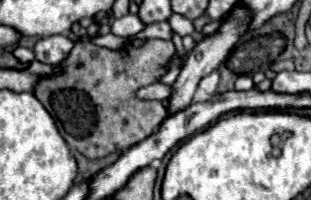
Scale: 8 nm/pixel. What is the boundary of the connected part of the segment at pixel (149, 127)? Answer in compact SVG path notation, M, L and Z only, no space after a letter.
M158 38L146 40L142 48L128 44L124 50L108 50L92 42L76 42L68 60L62 62L64 74L40 80L36 86L36 98L52 114L62 138L84 156L96 160L112 152L124 152L146 140L166 118L166 108L160 100L138 100L134 98L134 92L140 86L158 82L166 72L164 64L172 54L172 40Z

